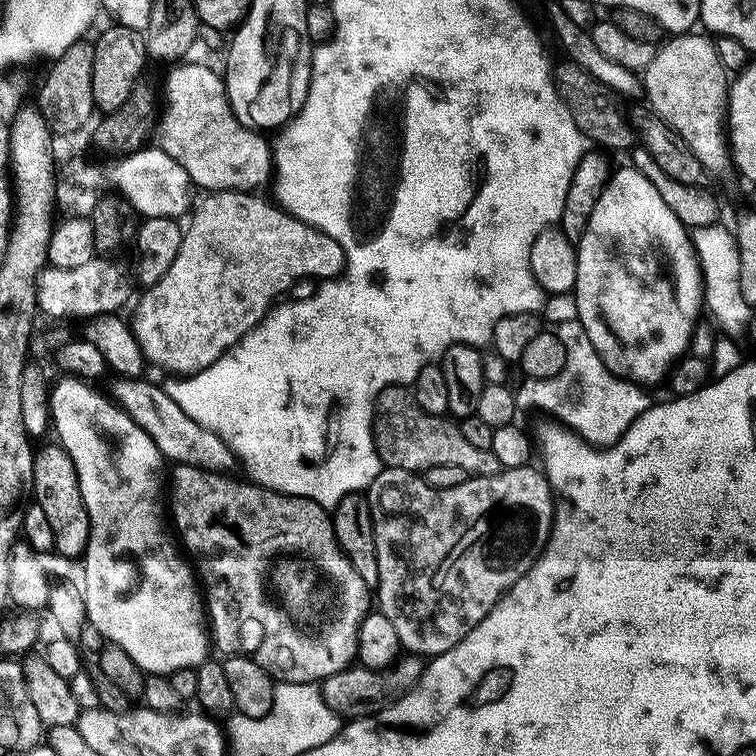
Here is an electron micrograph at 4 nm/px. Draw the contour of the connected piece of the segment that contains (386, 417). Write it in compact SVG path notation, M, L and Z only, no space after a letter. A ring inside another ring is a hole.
M404 386L384 388L376 396L372 409L372 437L376 443L376 453L380 463L386 468L423 474L430 466L458 466L462 470L466 470L469 477L493 476L502 471L498 458L491 450L477 450L475 446L470 446L470 442L466 442L459 423L455 419L449 418L447 415L426 414L426 410L422 410L422 406L418 406L415 395Z

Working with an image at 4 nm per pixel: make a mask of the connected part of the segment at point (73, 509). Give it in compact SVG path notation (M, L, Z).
M53 446L44 448L32 461L32 483L30 492L34 503L42 506L46 519L50 521L50 530L54 530L55 551L64 556L83 557L84 547L88 545L88 511L80 493L78 474L74 462L65 448Z

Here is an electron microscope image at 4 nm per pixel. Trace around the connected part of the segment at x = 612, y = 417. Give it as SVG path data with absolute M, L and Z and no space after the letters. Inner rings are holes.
M564 320L555 325L554 331L562 346L566 346L566 366L562 366L554 378L525 379L524 385L515 389L517 409L521 413L531 408L545 412L548 415L545 417L559 422L595 447L607 448L616 444L632 423L652 407L654 400L648 397L649 389L612 373L602 362L598 350L594 350L594 342L590 342L579 320Z

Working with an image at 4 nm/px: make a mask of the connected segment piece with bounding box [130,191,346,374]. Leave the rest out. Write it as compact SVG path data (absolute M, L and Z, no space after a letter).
M251 191L244 192L214 192L203 197L205 200L200 205L195 205L194 211L191 213L192 221L189 222L188 228L183 229L184 238L178 246L178 258L174 258L174 262L170 262L170 270L166 270L166 274L162 274L162 278L158 283L151 285L147 289L148 292L140 300L140 305L136 308L136 317L131 317L132 332L138 338L138 346L142 346L145 361L149 365L157 364L160 368L169 368L172 374L191 374L201 372L206 366L213 364L223 352L230 351L250 329L256 327L265 316L268 315L270 309L281 299L280 292L287 293L291 289L295 280L301 280L303 276L310 276L317 281L323 282L339 277L345 271L346 261L344 259L344 251L342 246L338 246L338 242L334 242L334 238L330 238L324 232L320 232L312 224L304 224L296 216L292 216L288 211L277 206L271 199L263 200L260 194L253 194Z

